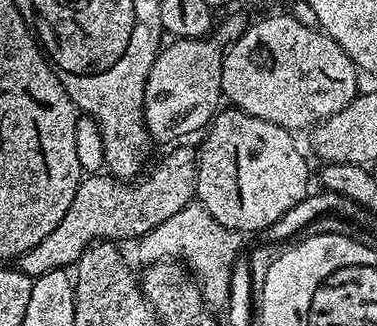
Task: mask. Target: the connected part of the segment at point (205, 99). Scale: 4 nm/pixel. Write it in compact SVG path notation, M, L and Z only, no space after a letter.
M183 37L181 39L171 40L169 43L159 52L158 58L152 63L152 71L148 75L146 80L146 130L150 132L151 138L155 142L158 141L174 141L170 143L178 143L181 137L186 137L189 133L194 133L197 129L205 130L209 126L212 118L215 116L216 110L219 108L218 101L223 100L222 95L222 58L224 56L223 46L218 46L216 42L210 41L211 39L203 39L200 37Z

